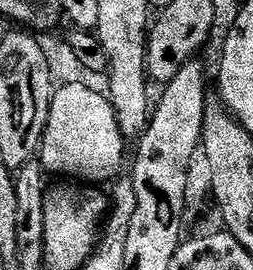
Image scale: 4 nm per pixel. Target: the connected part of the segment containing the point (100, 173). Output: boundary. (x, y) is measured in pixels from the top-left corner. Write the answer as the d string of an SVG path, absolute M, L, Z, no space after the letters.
M88 86L59 87L48 113L38 160L49 175L65 174L68 180L84 177L88 184L108 184L124 166L124 139L126 134L116 119L115 109L103 93L95 94Z

